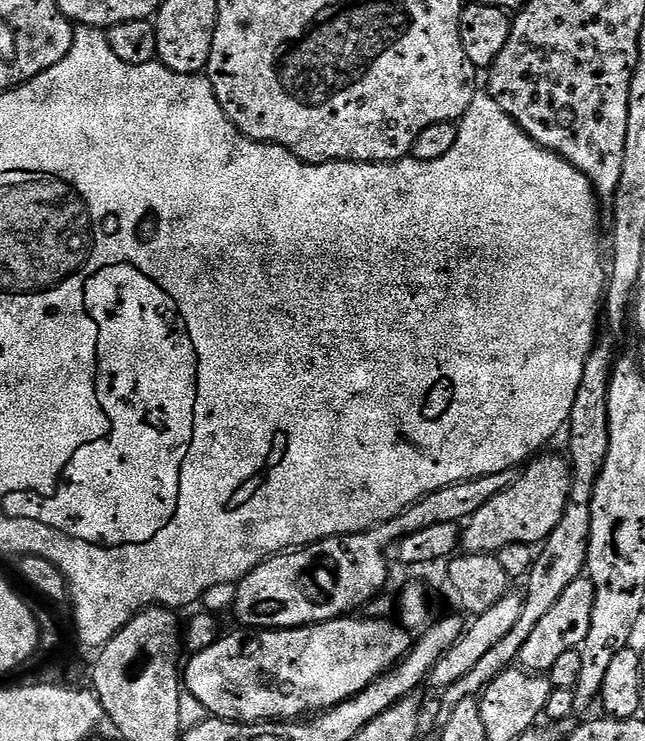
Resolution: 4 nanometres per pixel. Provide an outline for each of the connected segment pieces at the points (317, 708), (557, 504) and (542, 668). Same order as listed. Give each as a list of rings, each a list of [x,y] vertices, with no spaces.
[[[341,618],[305,628],[236,630],[240,632],[221,635],[206,650],[191,653],[182,668],[182,684],[217,720],[235,720],[241,724],[299,720],[354,698],[403,660],[414,640],[408,637],[409,629],[392,623],[391,619]]]
[[[563,455],[535,457],[517,475],[509,488],[502,490],[482,510],[471,516],[462,528],[462,548],[464,552],[486,552],[495,554],[507,544],[539,545],[547,540],[554,526],[562,520],[564,508],[568,505],[568,495],[572,485],[572,469]]]
[[[581,574],[562,590],[558,602],[550,606],[550,611],[542,617],[542,622],[534,626],[530,638],[526,638],[526,646],[522,646],[518,657],[519,667],[527,672],[548,673],[558,662],[558,658],[567,652],[575,652],[583,644],[586,634],[590,634],[590,618],[594,614],[594,586],[587,575]]]

